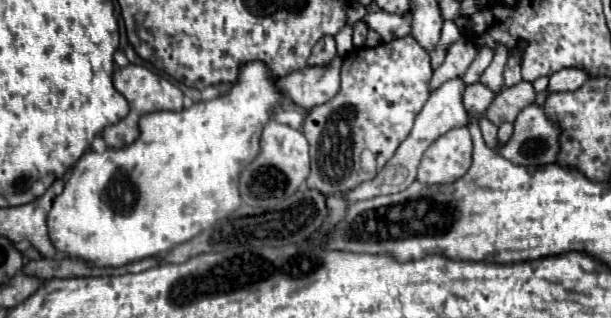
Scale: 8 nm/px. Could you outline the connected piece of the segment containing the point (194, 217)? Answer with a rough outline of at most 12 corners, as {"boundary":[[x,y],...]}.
{"boundary":[[260,60],[214,100],[90,150],[58,252],[124,266],[242,204],[284,96]]}

